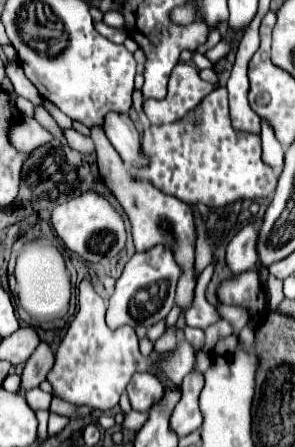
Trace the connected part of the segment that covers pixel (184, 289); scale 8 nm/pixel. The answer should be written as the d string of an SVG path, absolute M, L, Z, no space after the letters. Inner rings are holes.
M92 127L90 129L90 137L92 137L94 145L96 145L100 179L110 189L110 193L116 197L116 201L122 205L122 209L124 209L124 213L126 213L126 217L130 221L130 229L132 229L132 239L134 239L136 251L146 251L146 249L154 247L156 243L164 243L164 245L168 245L172 249L172 253L176 257L176 263L184 269L184 275L178 281L176 305L188 309L192 305L194 287L196 287L196 279L194 279L196 229L194 229L194 215L192 215L190 207L184 201L176 199L174 195L162 193L150 181L138 179L138 177L130 175L130 171L122 163L120 155L116 155L116 149L110 147L110 141L106 139L104 131L100 131L100 127Z

